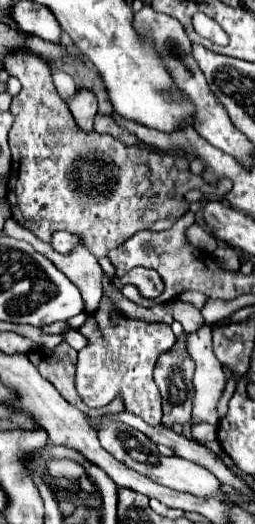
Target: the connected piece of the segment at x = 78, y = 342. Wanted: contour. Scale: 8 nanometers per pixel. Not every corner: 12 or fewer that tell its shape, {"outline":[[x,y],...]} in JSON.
{"outline":[[64,330],[62,338],[74,350],[86,346],[78,330]]}

